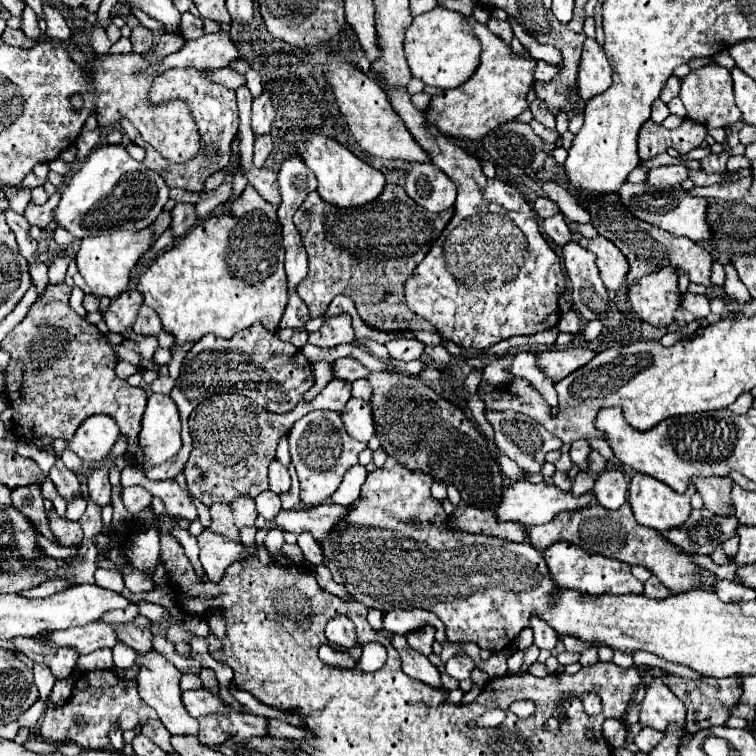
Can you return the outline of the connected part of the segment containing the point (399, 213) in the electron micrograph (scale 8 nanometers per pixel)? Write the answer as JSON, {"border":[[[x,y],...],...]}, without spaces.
{"border":[[[386,185],[374,201],[350,209],[326,203],[316,191],[310,193],[294,215],[308,255],[308,275],[296,285],[300,299],[318,317],[336,295],[348,295],[360,319],[378,331],[424,329],[424,321],[404,301],[404,281],[426,257],[452,215],[454,209],[430,213],[418,207],[400,185]]]}

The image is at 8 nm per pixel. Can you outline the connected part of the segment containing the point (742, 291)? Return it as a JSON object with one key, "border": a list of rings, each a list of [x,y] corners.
{"border":[[[728,263],[728,265],[724,265],[724,269],[726,269],[724,291],[728,293],[728,297],[738,299],[738,303],[748,303],[752,297],[746,291],[746,287],[742,287],[742,281],[738,279],[738,275],[734,275],[734,267],[730,267],[730,263]]]}

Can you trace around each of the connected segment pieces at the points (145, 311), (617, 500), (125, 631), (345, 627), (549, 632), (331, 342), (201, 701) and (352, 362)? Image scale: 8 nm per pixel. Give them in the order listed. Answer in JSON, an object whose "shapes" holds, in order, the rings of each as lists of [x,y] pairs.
{"shapes":[[[[142,305],[142,307],[138,309],[136,321],[132,323],[132,329],[134,329],[136,333],[140,333],[140,335],[158,335],[158,333],[162,331],[162,323],[160,323],[156,311],[152,311],[150,307]]],[[[606,469],[594,479],[592,493],[596,495],[598,503],[606,509],[618,509],[626,501],[628,483],[624,479],[624,473],[618,469]]],[[[120,625],[116,631],[116,637],[120,643],[132,647],[134,651],[150,651],[152,649],[152,633],[148,629],[140,629],[140,627],[132,627],[128,625]]],[[[330,619],[328,621],[326,637],[332,645],[338,645],[342,649],[350,649],[358,643],[354,623],[342,623],[342,619]]],[[[534,619],[534,645],[538,649],[548,649],[552,651],[554,649],[554,629],[552,627],[546,627],[546,623],[538,623],[538,619]]],[[[348,313],[334,315],[326,319],[326,323],[308,335],[308,343],[324,349],[332,349],[342,343],[352,343],[354,341],[354,329],[352,329],[352,319]]],[[[198,689],[198,691],[184,691],[182,693],[182,703],[186,707],[186,711],[190,713],[190,717],[200,717],[204,713],[210,711],[230,711],[230,707],[226,707],[220,697],[214,697],[210,691],[206,689]]],[[[338,359],[334,361],[334,377],[340,377],[344,381],[356,381],[356,379],[366,379],[370,371],[356,359]]]]}

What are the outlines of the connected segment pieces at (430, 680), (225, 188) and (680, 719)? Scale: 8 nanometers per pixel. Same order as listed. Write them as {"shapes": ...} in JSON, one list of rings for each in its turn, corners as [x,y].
{"shapes":[[[[394,635],[392,639],[392,645],[396,647],[396,651],[400,653],[400,659],[402,659],[402,669],[408,677],[412,679],[418,679],[426,685],[432,685],[432,687],[440,687],[440,673],[438,669],[424,657],[424,655],[418,655],[418,651],[410,649],[410,645],[406,643],[406,639],[402,635]]],[[[236,169],[226,177],[226,181],[218,187],[218,189],[212,189],[212,191],[206,191],[204,195],[200,195],[198,203],[196,203],[196,213],[198,213],[198,219],[204,219],[206,215],[210,215],[220,203],[224,203],[230,193],[232,193],[232,179],[234,179],[234,173]]],[[[652,679],[652,683],[646,685],[640,723],[654,727],[658,731],[664,731],[668,723],[684,725],[686,723],[684,719],[686,719],[684,703],[660,679]]]]}

